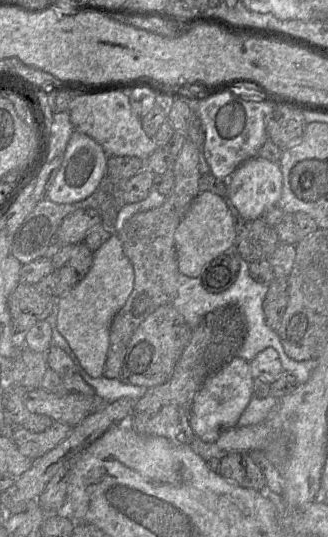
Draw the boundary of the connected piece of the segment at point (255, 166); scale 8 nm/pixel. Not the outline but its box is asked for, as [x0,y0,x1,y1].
[227,156,283,220]

